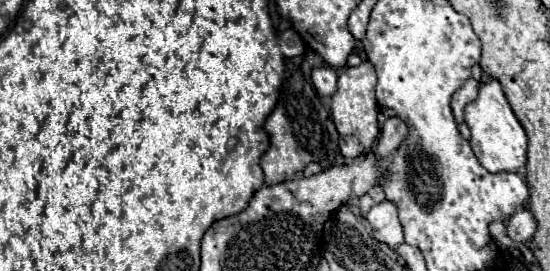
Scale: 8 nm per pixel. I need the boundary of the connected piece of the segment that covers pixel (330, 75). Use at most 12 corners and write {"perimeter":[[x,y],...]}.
{"perimeter":[[332,67],[312,71],[312,83],[320,97],[336,91]]}

